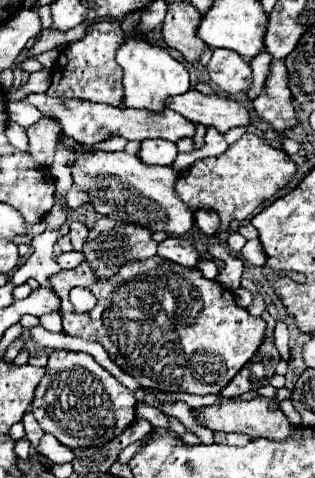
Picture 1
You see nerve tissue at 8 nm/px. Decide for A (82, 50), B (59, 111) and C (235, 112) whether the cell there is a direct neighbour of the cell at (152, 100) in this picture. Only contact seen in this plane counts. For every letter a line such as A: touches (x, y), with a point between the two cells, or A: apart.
A: touches (120, 68)
B: touches (145, 109)
C: touches (177, 94)

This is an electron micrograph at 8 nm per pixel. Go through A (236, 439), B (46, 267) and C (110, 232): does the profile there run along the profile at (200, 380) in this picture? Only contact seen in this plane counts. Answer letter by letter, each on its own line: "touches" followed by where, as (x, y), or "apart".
A: apart
B: touches (51, 276)
C: touches (117, 270)

